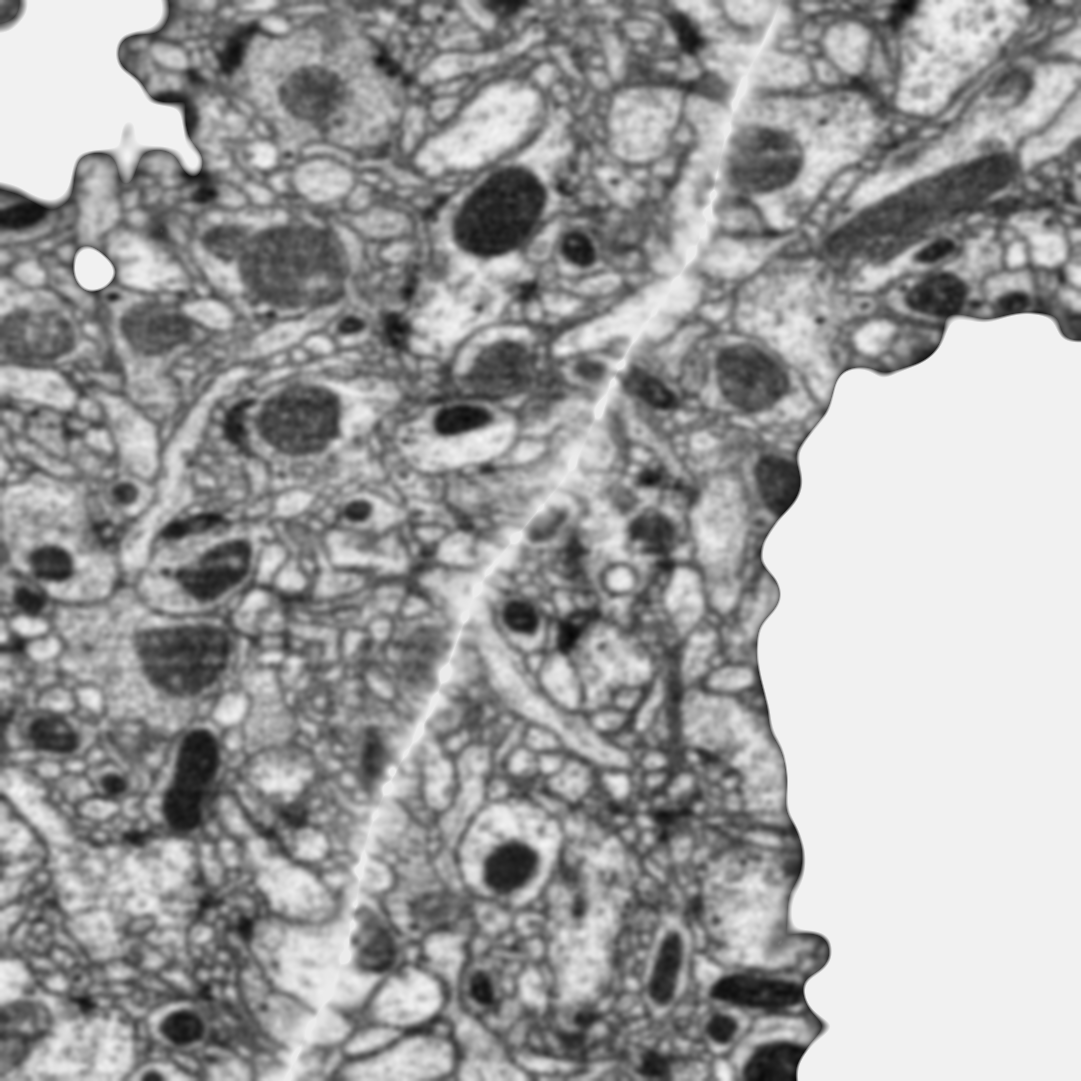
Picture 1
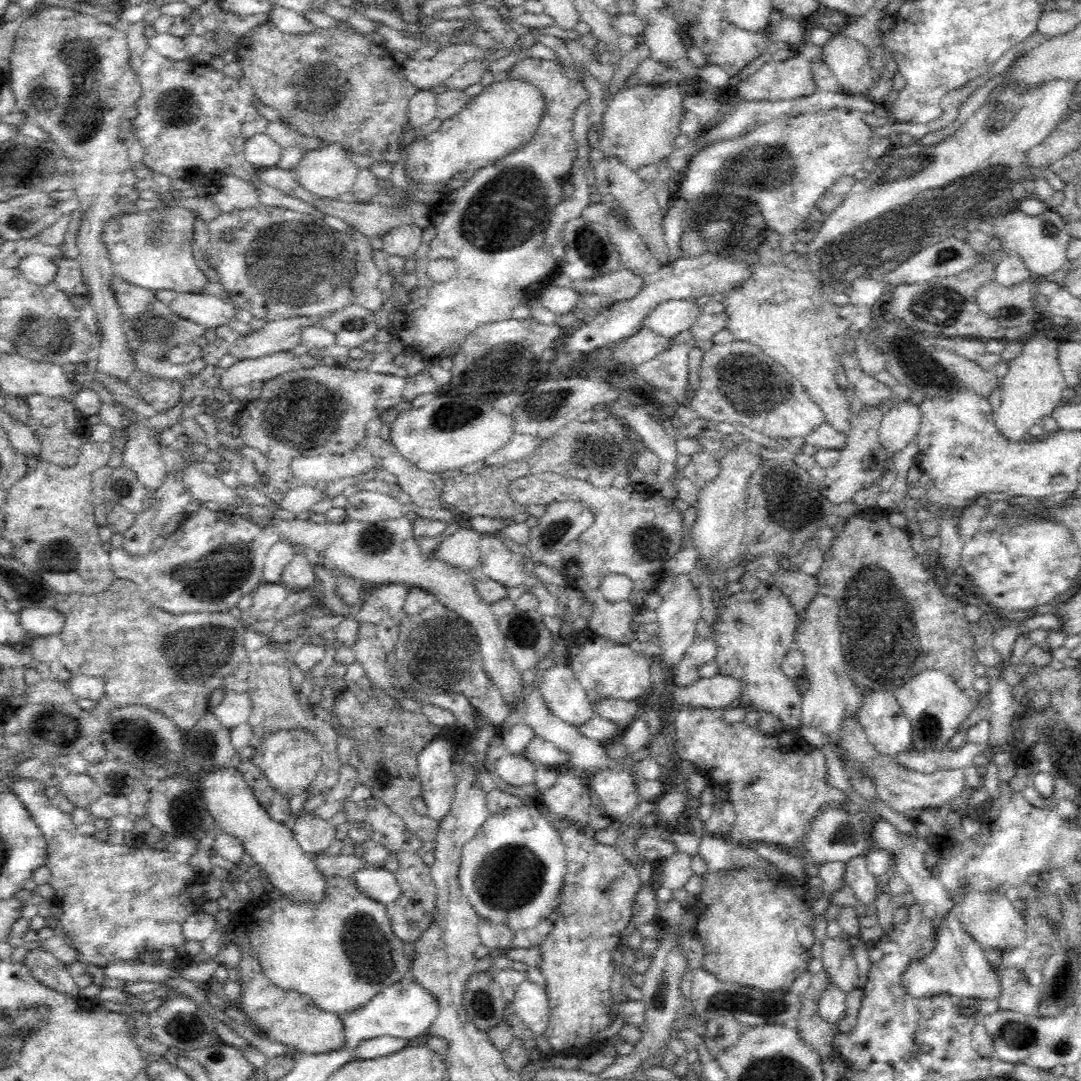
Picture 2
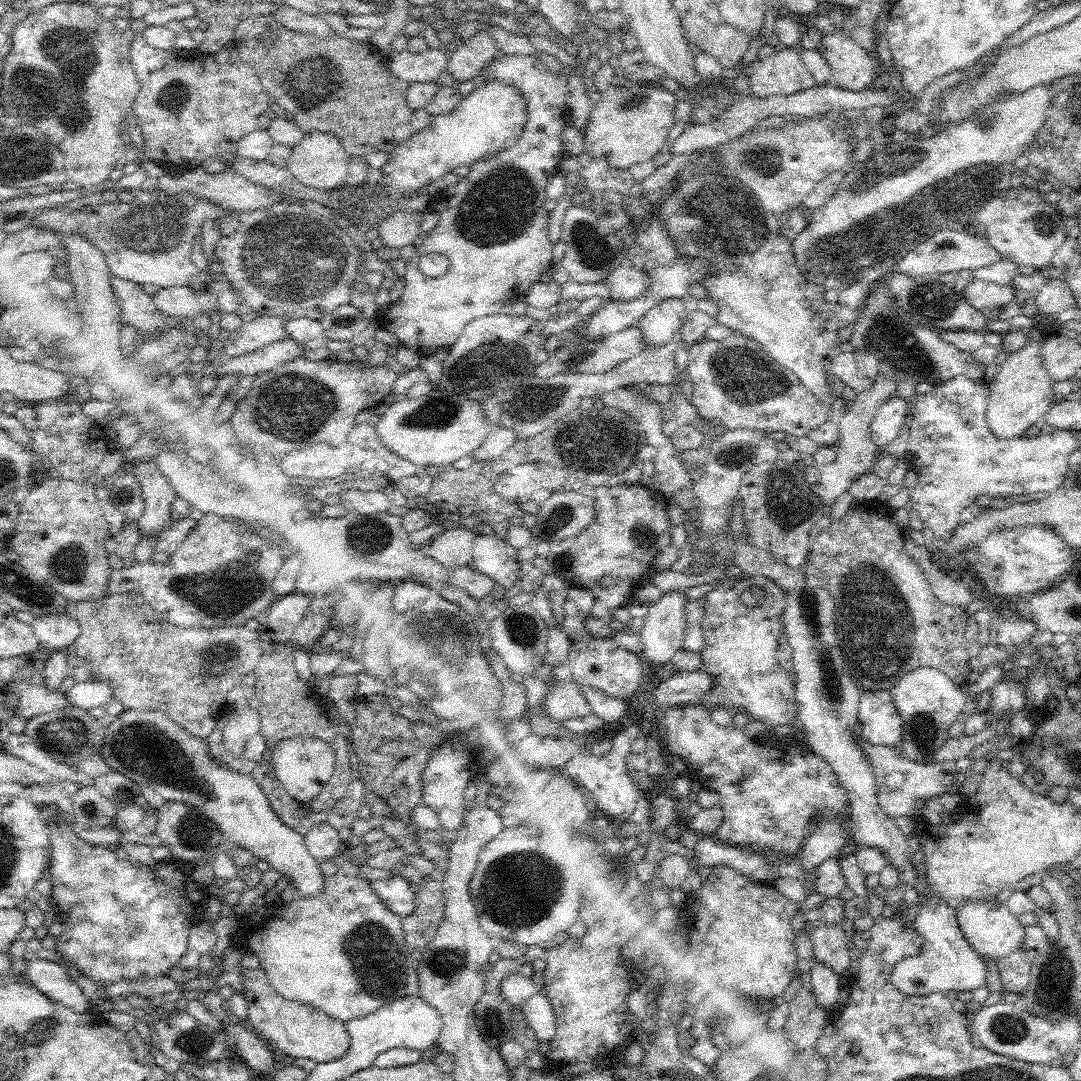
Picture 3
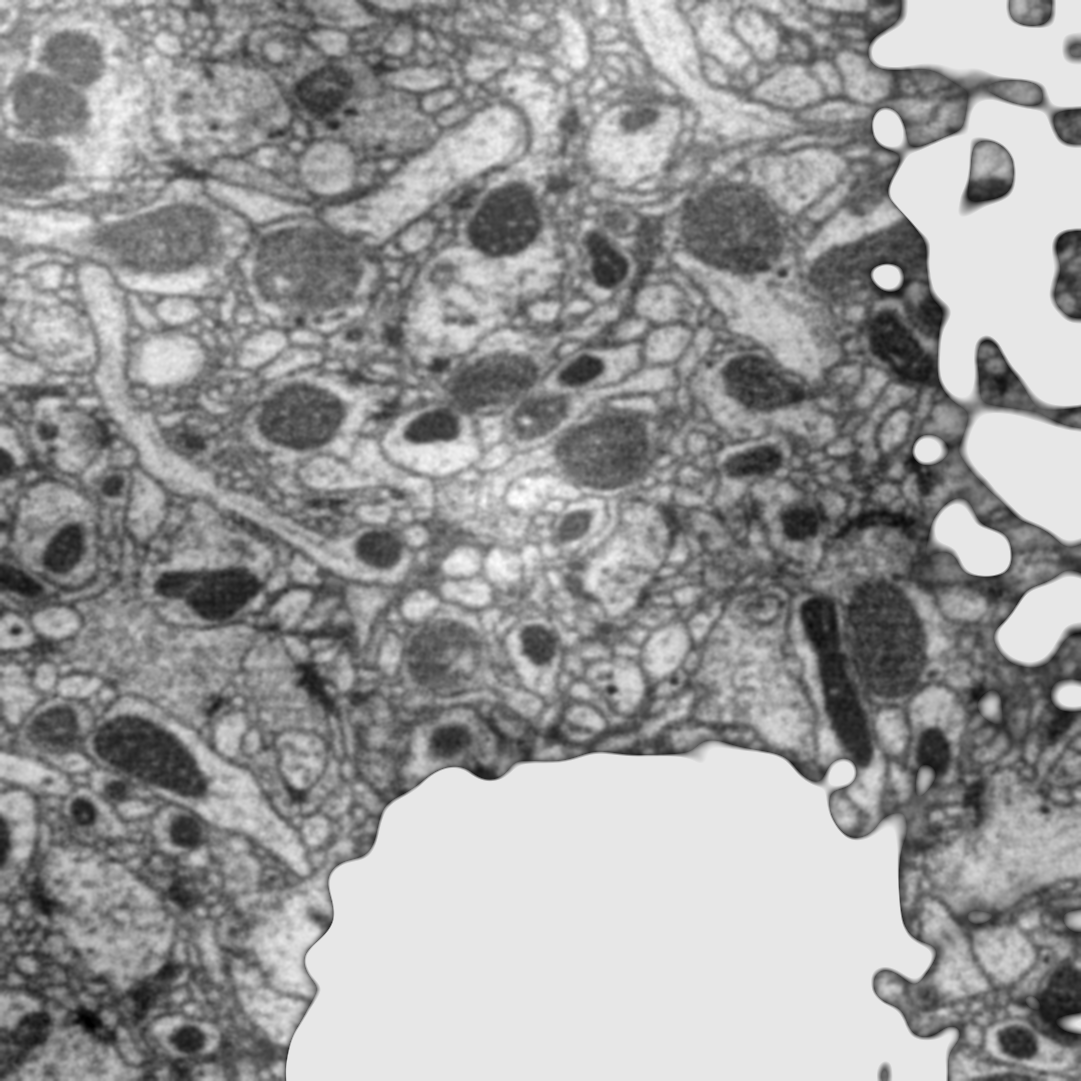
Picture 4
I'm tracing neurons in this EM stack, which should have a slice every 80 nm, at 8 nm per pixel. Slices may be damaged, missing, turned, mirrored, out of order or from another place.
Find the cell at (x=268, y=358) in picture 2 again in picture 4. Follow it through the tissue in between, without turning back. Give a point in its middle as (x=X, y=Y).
(x=292, y=359)

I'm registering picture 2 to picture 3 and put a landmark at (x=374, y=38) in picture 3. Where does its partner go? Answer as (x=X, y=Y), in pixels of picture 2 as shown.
(x=382, y=46)

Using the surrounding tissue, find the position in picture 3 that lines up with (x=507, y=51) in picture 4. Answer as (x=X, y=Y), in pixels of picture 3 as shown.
(x=499, y=43)

